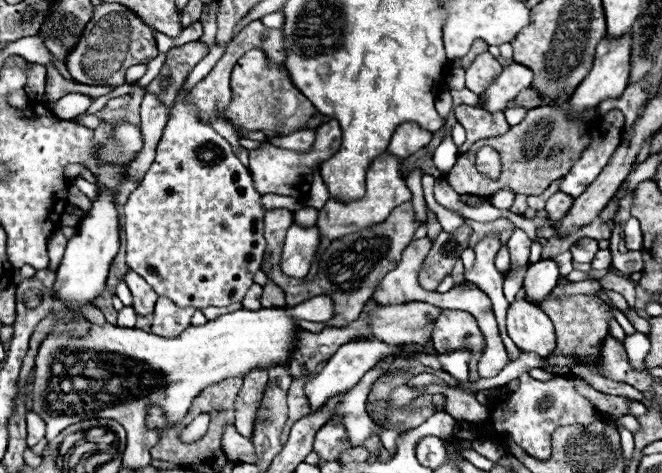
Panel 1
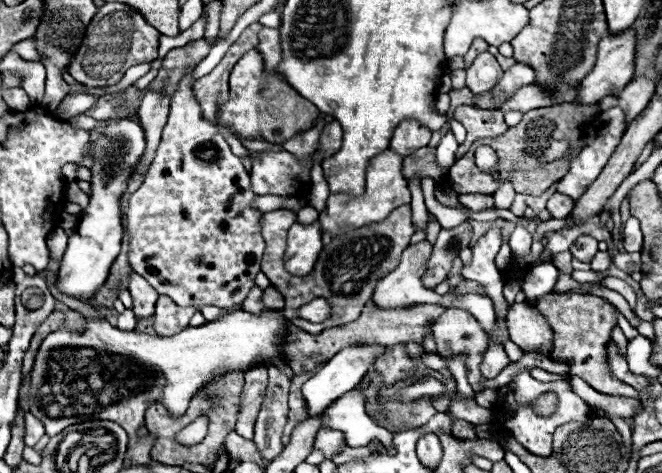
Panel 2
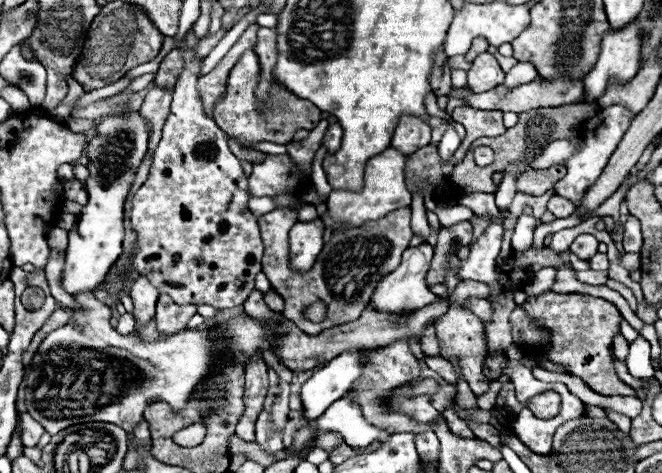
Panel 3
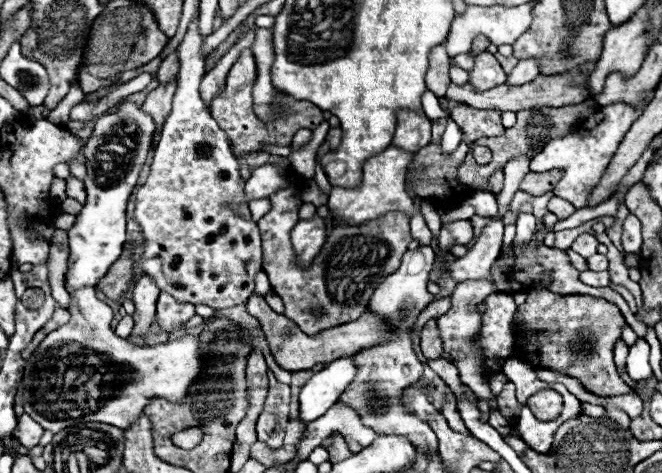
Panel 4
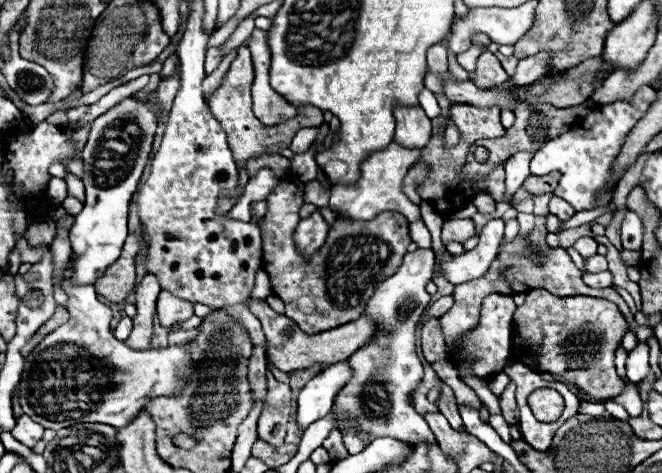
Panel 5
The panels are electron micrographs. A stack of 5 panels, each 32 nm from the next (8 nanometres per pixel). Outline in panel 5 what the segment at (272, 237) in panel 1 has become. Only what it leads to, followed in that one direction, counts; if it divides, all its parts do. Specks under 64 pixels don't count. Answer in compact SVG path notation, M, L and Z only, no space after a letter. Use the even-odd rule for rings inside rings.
M294 178L280 182L266 202L268 212L262 226L262 268L270 274L272 290L284 302L286 316L308 334L326 332L340 324L358 320L376 286L398 272L406 246L412 242L408 220L400 212L382 212L374 220L364 222L340 218L336 220L324 246L306 260L294 244L294 232L300 222L298 210L304 204L304 182ZM304 300L314 304L314 312L308 314L302 308Z

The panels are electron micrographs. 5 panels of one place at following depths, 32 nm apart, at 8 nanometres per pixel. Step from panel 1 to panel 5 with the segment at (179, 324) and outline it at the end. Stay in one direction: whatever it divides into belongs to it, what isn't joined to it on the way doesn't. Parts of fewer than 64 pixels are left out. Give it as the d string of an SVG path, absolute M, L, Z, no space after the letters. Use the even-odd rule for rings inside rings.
M168 290L160 292L160 296L158 296L158 308L156 310L158 310L160 324L164 328L170 328L178 320L188 320L194 314L190 302L180 300L178 296L170 294Z

